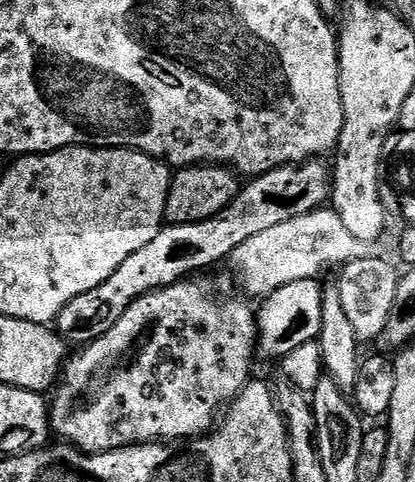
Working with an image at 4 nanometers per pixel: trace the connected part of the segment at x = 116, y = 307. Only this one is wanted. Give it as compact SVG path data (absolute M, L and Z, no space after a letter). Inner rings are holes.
M309 160L297 166L279 166L277 170L261 174L241 185L232 203L210 220L161 226L158 236L154 236L150 244L134 252L134 256L129 256L112 276L98 284L98 288L90 288L90 292L74 296L74 300L58 312L54 321L55 332L64 343L72 345L73 342L73 347L83 348L110 332L118 316L122 316L122 312L126 312L136 298L191 279L199 275L196 274L199 270L208 270L223 258L224 261L231 259L234 248L250 240L250 236L258 236L258 232L266 232L266 228L275 228L286 220L321 209L330 198L330 170L322 163L320 160Z

